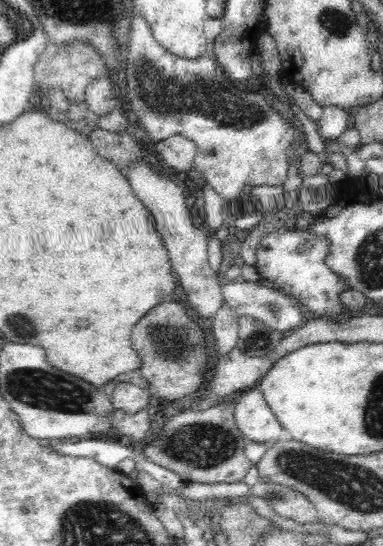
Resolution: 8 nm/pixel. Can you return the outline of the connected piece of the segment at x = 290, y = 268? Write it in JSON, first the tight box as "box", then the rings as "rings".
{"box":[256,227,351,317],"rings":[[[283,227],[265,234],[257,244],[256,269],[262,277],[275,280],[277,288],[295,297],[311,317],[325,317],[323,314],[337,314],[343,310],[339,302],[339,292],[351,288],[347,280],[339,280],[340,273],[328,267],[327,258],[331,252],[331,240],[327,236],[317,236],[307,230],[283,230]]]}

